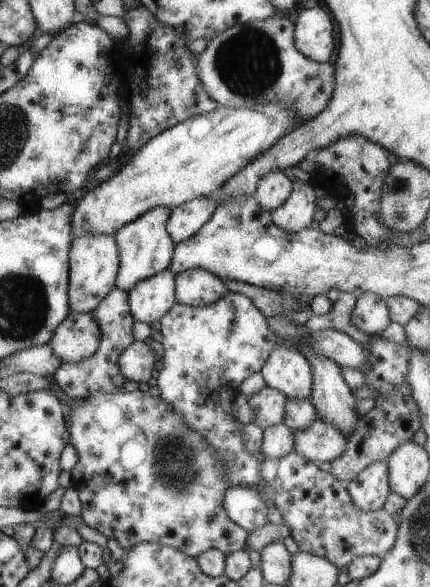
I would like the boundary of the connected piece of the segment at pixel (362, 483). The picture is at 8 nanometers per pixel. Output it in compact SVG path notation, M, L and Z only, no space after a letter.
M376 461L366 465L360 473L347 481L345 488L356 509L365 512L382 509L384 500L390 492L386 462Z

